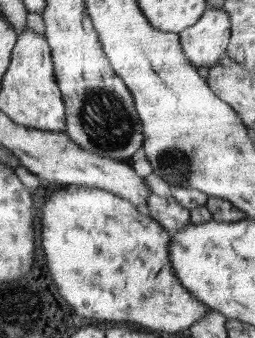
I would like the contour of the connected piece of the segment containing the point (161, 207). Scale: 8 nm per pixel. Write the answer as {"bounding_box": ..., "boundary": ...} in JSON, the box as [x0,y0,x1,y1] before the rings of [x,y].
{"bounding_box":[144,192,191,236],"boundary":[[[151,192],[147,196],[144,211],[158,221],[171,236],[174,236],[178,229],[191,224],[190,211],[182,207],[174,198],[165,199]]]}

